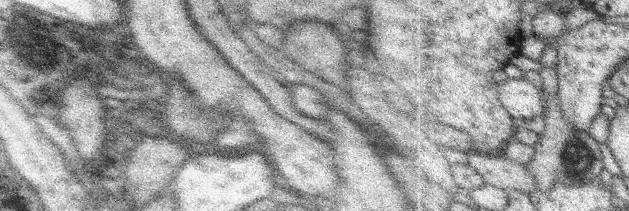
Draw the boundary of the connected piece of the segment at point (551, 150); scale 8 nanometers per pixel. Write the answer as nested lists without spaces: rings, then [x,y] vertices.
[[[557,66],[542,67],[539,72],[544,81],[541,88],[545,91],[548,102],[547,113],[544,116],[547,126],[542,133],[541,141],[535,145],[537,153],[533,161],[528,164],[530,172],[537,178],[536,191],[549,191],[558,183],[571,185],[593,181],[605,169],[601,142],[591,132],[580,130],[567,121],[560,104],[560,75]]]

